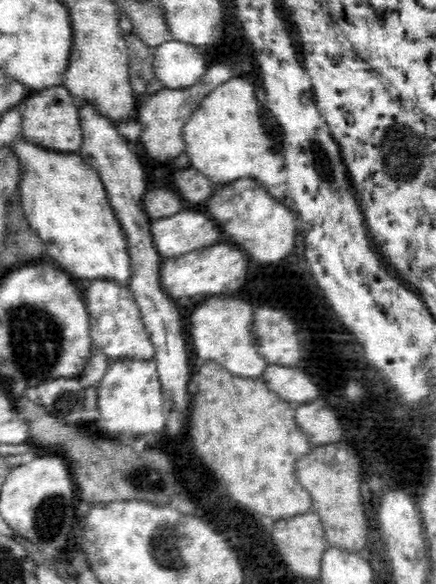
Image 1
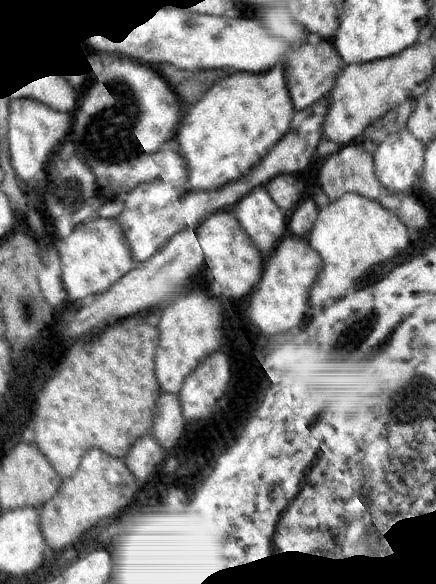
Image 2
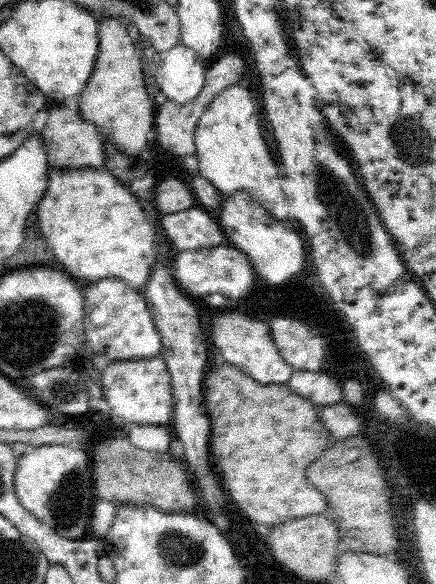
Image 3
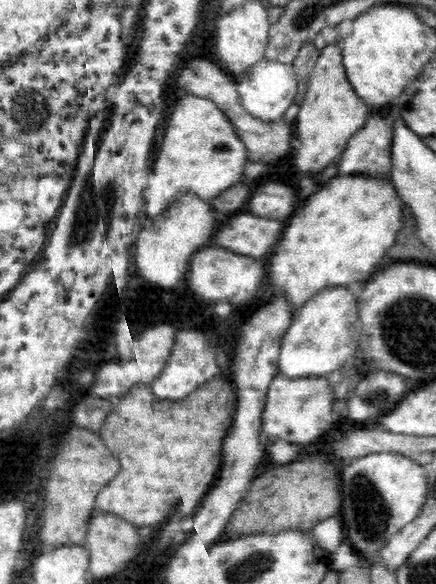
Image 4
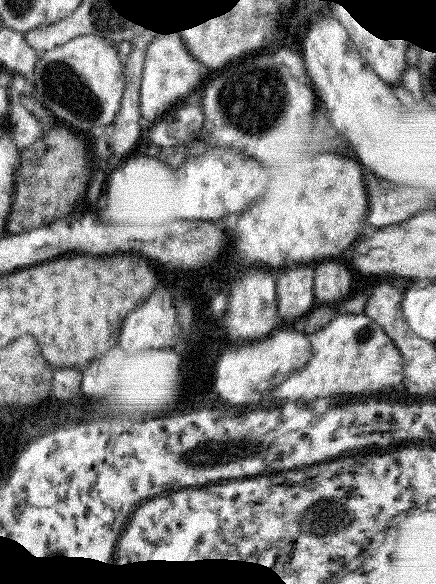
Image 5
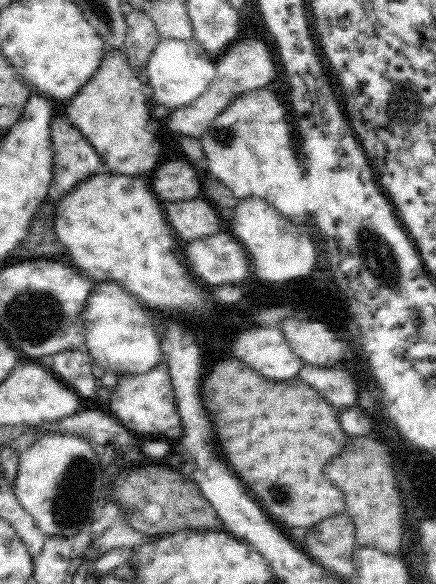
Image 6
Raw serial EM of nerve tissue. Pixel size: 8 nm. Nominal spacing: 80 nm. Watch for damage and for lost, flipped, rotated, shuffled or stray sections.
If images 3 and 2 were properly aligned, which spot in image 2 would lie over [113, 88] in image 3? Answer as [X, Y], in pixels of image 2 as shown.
[362, 91]

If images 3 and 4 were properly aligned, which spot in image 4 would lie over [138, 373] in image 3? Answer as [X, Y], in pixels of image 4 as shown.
[300, 389]

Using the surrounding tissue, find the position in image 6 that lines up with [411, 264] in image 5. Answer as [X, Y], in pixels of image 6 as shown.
[131, 108]

